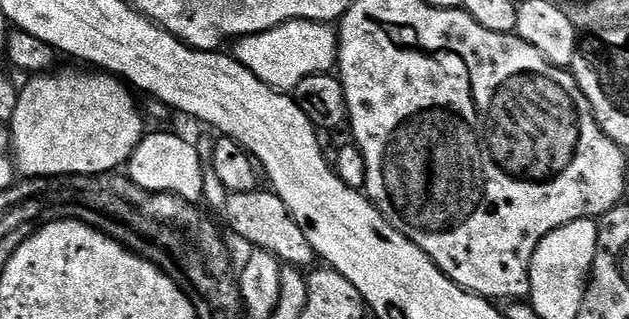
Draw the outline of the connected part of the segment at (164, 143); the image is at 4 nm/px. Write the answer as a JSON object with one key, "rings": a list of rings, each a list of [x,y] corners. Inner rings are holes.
{"rings":[[[145,134],[136,146],[136,152],[126,164],[127,171],[129,175],[127,178],[142,189],[165,195],[177,195],[188,205],[196,205],[204,195],[205,160],[203,163],[195,145],[187,143],[180,135]]]}

